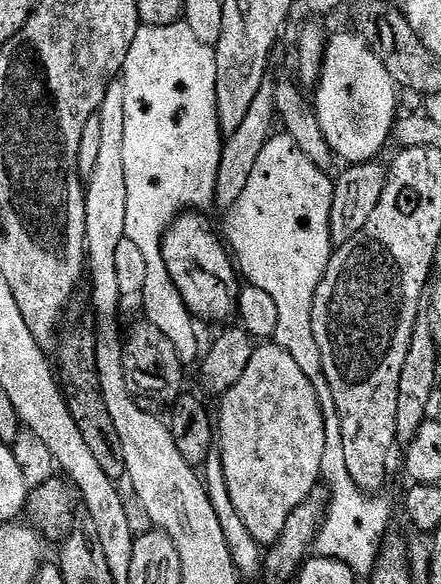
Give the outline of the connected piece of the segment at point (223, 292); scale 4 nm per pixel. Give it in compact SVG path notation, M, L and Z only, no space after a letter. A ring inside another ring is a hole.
M192 209L178 215L168 225L163 234L163 260L173 285L177 285L177 293L192 316L199 321L208 319L211 323L226 324L236 318L241 279L224 240L216 230L214 233L203 215L206 214Z

